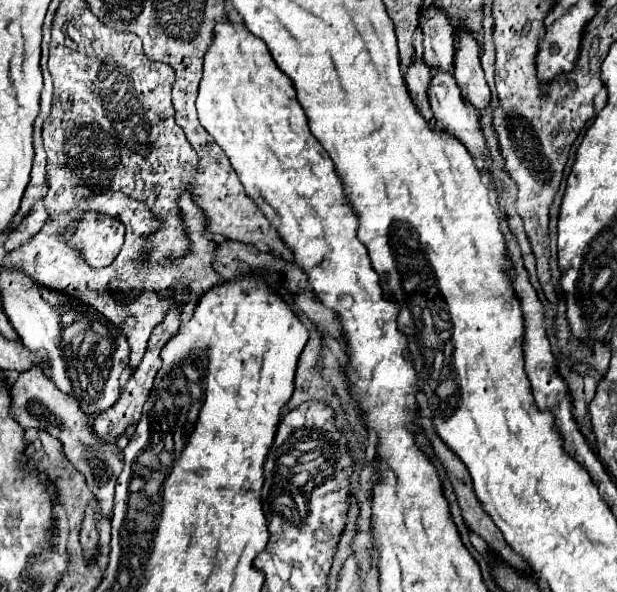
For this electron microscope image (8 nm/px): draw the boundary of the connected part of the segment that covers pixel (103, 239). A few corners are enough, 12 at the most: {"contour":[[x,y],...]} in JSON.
{"contour":[[86,213],[66,231],[84,259],[110,265],[124,243],[124,225]]}

